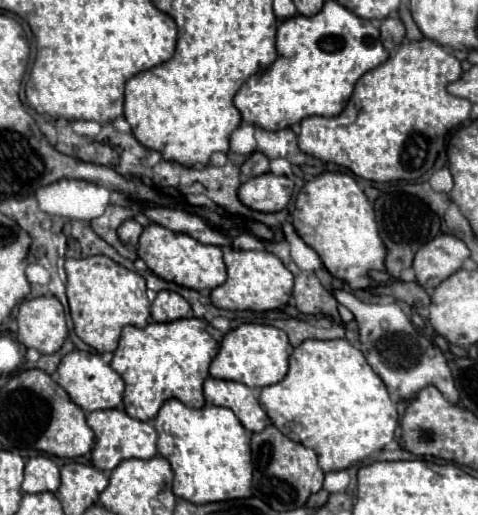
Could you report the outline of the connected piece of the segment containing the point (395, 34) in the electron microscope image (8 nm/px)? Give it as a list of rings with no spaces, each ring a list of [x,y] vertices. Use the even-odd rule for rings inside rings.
[[[387,17],[383,19],[380,32],[383,45],[390,53],[405,37],[405,25],[399,17]]]

